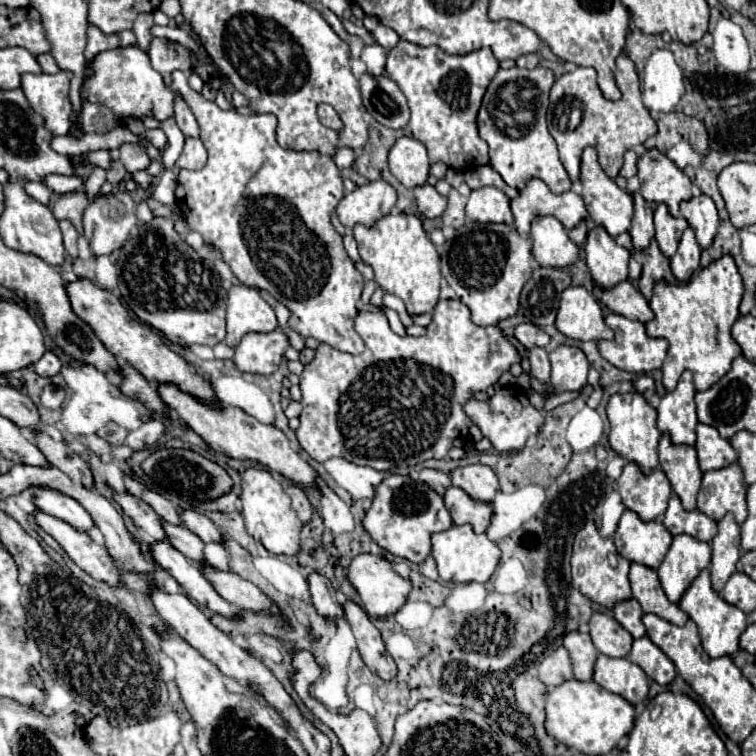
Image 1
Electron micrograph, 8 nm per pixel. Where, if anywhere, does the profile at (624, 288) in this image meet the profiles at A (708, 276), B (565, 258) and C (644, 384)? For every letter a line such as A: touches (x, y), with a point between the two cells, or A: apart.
A: touches (652, 310)
B: apart
C: apart

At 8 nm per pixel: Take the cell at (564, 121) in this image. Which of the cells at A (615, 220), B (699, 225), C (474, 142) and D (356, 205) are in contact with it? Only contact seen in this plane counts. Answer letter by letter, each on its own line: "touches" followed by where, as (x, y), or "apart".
A: touches (598, 160)
B: apart
C: apart
D: apart

